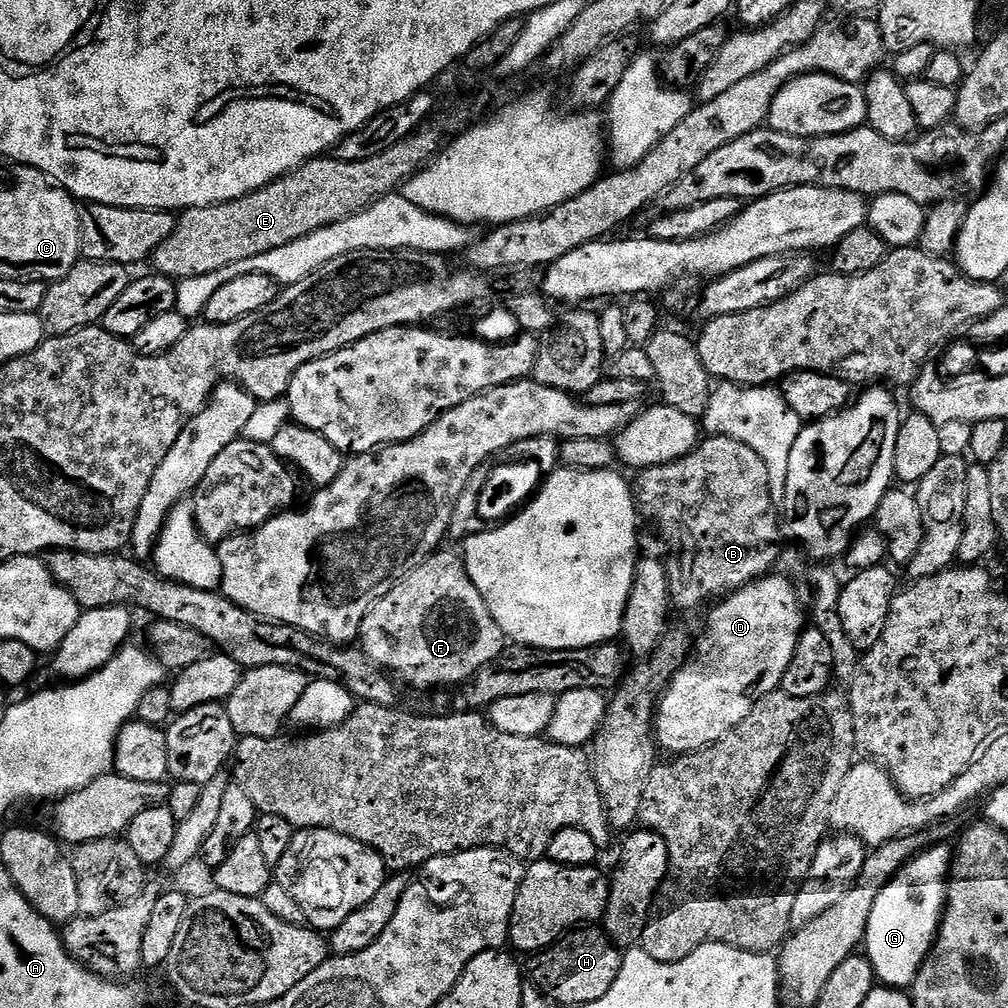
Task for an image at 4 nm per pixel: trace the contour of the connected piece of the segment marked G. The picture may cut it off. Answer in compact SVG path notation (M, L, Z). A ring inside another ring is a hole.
M944 844L937 848L925 847L889 880L882 894L878 894L878 902L874 902L874 910L870 910L863 947L881 985L911 989L922 962L936 943L936 931L940 928L940 917L944 914L946 885L953 855L953 849Z

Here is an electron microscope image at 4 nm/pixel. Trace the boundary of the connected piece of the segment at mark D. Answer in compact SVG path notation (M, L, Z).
M769 574L715 605L694 651L668 683L656 710L656 743L668 754L700 752L730 734L766 694L777 691L794 658L804 623L800 592L787 575Z

